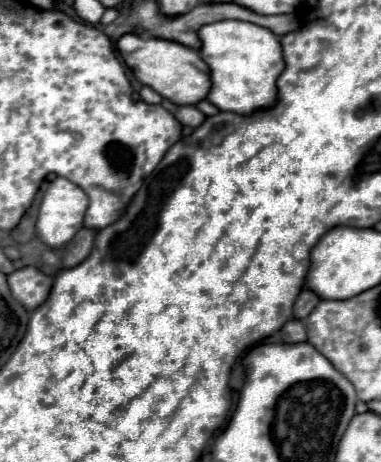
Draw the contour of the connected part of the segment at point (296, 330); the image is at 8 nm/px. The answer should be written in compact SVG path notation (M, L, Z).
M292 318L290 322L286 322L286 326L282 326L280 336L282 336L282 342L288 342L288 344L304 342L306 340L306 326L302 322L298 322L296 318Z

